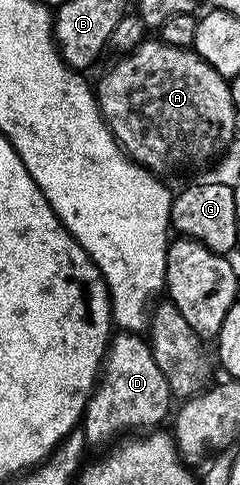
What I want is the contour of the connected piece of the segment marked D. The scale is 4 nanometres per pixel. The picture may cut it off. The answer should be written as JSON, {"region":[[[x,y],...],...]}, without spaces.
{"region":[[[118,330],[105,348],[105,361],[101,365],[97,385],[85,407],[83,430],[86,444],[90,448],[104,448],[126,433],[160,428],[164,424],[161,422],[170,418],[169,402],[167,377],[163,377],[159,365],[155,365],[148,338],[135,331]]]}

